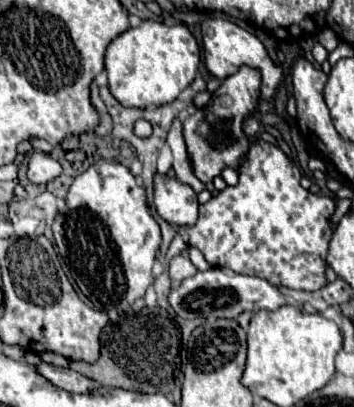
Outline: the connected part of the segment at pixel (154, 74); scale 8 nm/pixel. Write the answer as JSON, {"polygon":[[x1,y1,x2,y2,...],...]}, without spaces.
{"polygon":[[142,21,140,27,118,35,106,49,106,73,110,93,124,107,148,107,172,103,198,71,200,47,183,23,168,26,161,21]]}

